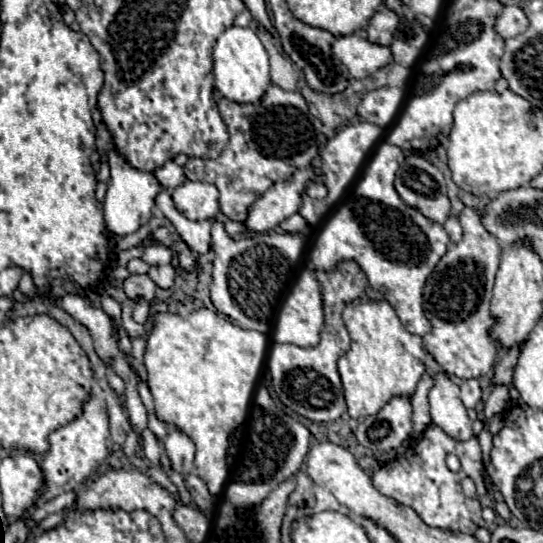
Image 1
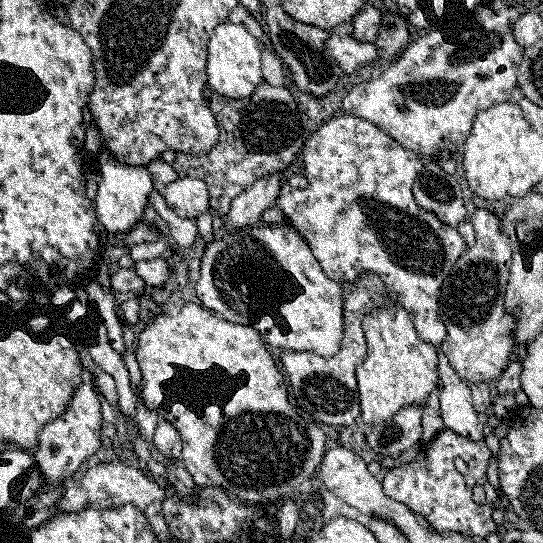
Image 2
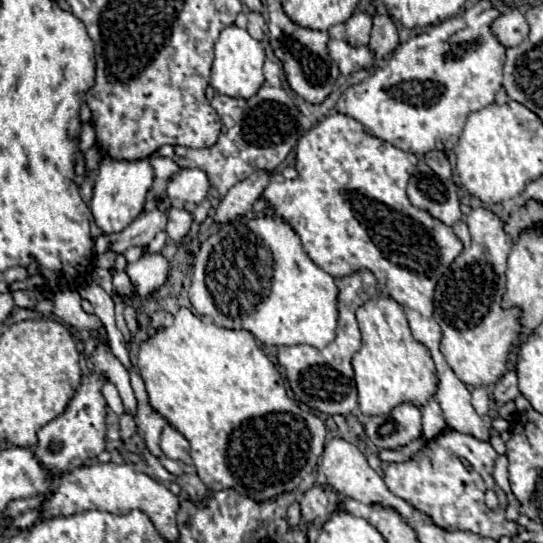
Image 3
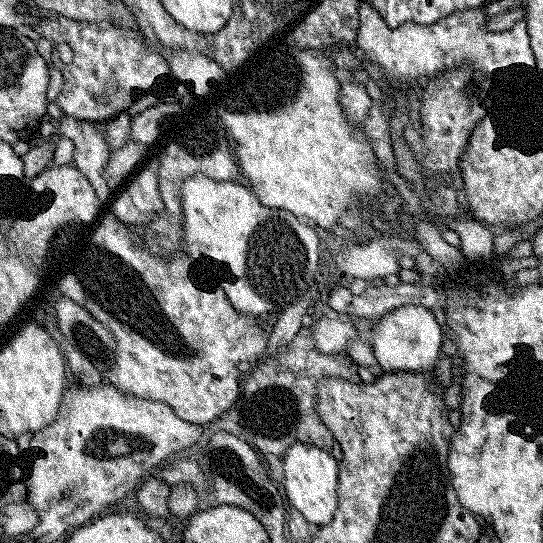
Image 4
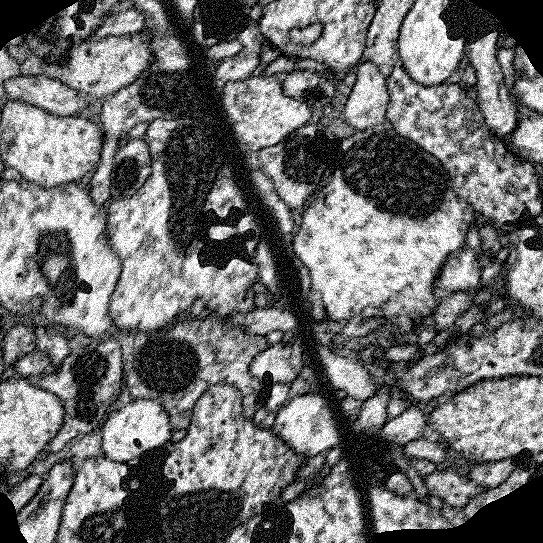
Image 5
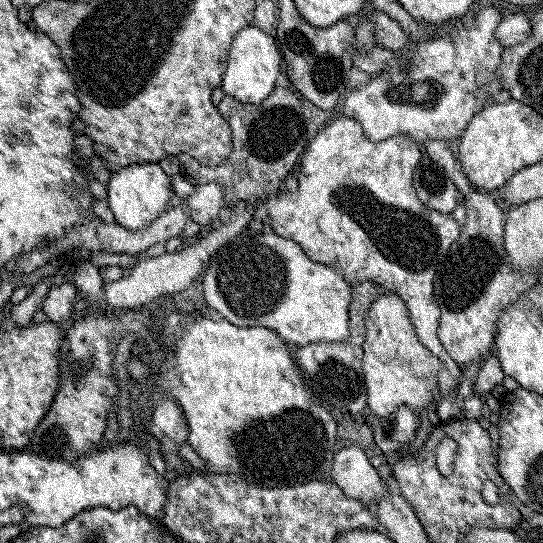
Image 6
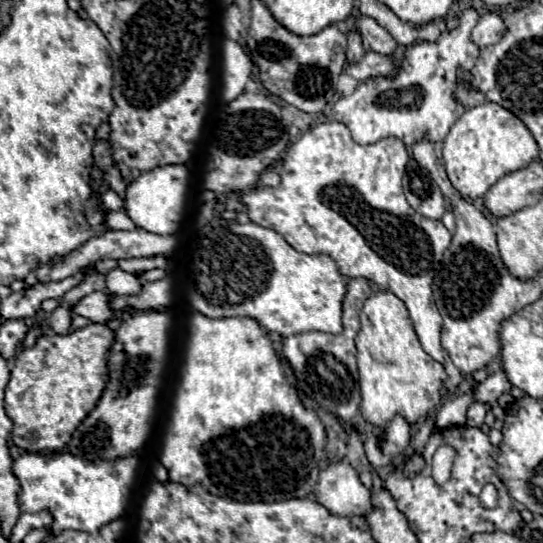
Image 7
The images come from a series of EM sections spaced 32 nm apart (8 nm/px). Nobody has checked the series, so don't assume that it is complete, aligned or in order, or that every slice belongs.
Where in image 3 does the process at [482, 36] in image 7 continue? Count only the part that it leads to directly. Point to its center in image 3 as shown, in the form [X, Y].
[511, 29]

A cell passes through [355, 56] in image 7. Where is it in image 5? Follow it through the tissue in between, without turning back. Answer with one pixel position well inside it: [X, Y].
[33, 363]

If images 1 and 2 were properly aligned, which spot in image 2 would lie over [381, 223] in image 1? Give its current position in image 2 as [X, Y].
[398, 230]

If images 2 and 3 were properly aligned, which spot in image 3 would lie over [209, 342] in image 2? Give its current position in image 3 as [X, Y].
[202, 351]

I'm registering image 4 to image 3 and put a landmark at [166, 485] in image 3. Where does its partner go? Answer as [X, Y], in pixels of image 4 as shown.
[368, 57]

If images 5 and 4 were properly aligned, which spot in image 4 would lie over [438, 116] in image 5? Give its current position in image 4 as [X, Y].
[255, 33]

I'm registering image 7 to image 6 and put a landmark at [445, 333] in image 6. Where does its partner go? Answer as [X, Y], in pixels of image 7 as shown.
[447, 340]

